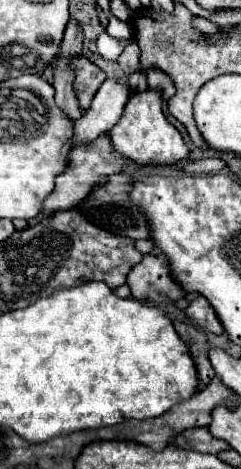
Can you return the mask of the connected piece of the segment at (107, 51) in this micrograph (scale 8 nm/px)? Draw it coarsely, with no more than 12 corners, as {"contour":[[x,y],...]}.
{"contour":[[102,33],[98,53],[104,59],[116,61],[126,41]]}

